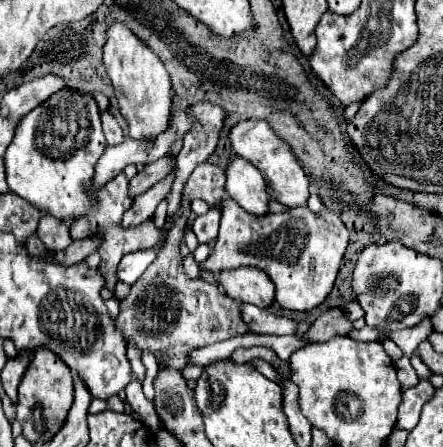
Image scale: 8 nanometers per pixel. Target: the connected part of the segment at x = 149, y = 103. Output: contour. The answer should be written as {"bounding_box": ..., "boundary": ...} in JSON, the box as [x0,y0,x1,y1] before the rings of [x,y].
{"bounding_box":[104,21,172,139],"boundary":[[[112,21],[106,29],[106,43],[104,43],[104,67],[114,85],[114,93],[118,99],[120,113],[128,121],[130,137],[132,139],[150,139],[160,135],[170,121],[172,111],[172,83],[166,73],[166,67],[158,59],[158,55],[140,41],[128,25],[120,21]]]}

